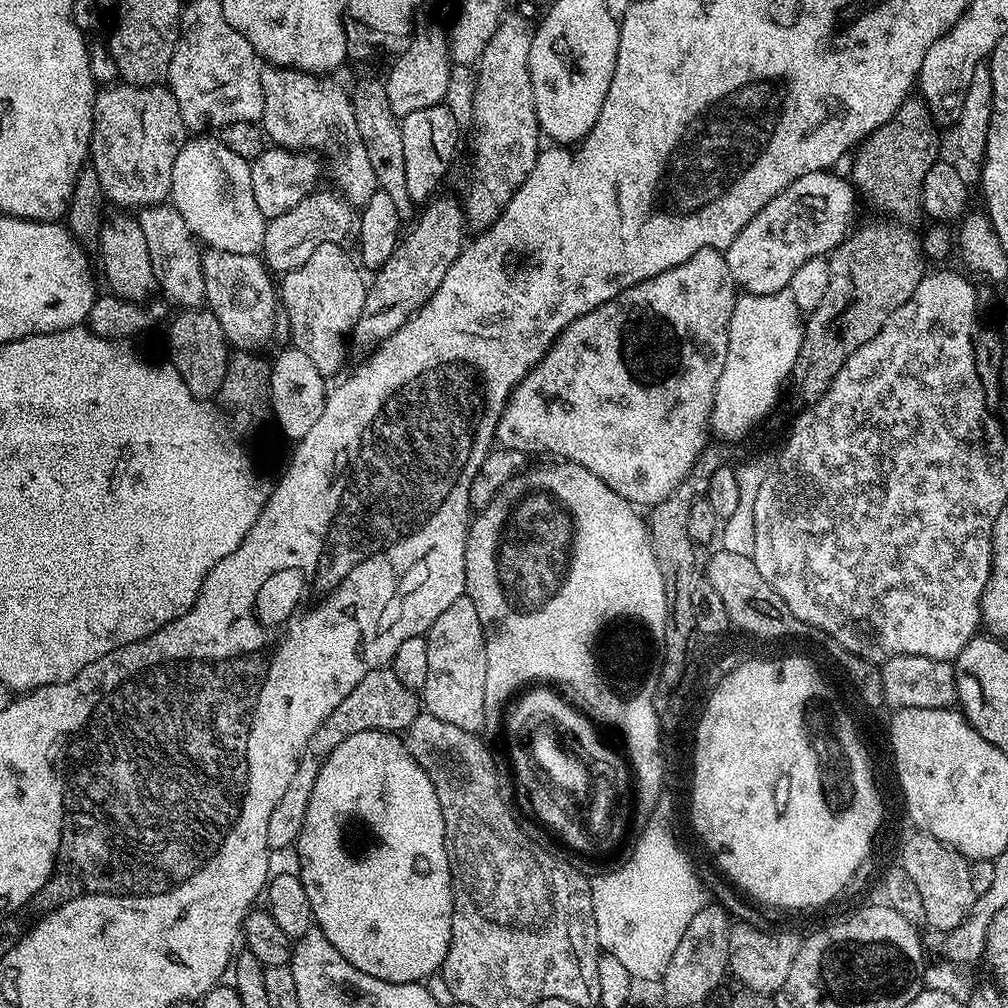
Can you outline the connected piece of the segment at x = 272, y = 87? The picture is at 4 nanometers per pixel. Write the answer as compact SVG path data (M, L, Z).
M268 66L261 71L262 98L264 99L264 113L259 123L264 129L264 135L275 147L291 148L293 150L312 150L320 148L326 142L343 142L336 150L336 164L332 168L334 185L353 206L363 206L373 196L378 185L374 168L367 157L366 148L362 145L358 122L354 117L352 97L346 88L332 81L331 77L314 72L297 72L294 68L278 68Z

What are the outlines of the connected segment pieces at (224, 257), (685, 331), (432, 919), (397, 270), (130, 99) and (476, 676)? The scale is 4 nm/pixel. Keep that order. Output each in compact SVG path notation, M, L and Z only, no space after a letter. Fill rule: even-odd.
M208 248L201 255L206 282L204 299L220 323L229 345L246 352L259 353L272 340L278 316L278 288L259 255L226 253Z
M703 248L698 250L686 262L666 270L649 280L643 280L628 288L625 292L619 292L614 299L607 300L602 306L598 306L593 312L587 312L582 318L578 318L560 335L552 349L535 364L522 378L522 382L513 388L507 404L504 405L504 413L496 423L495 443L499 447L506 448L510 452L553 452L553 457L564 462L571 462L590 470L610 490L619 494L620 499L628 501L629 505L655 506L661 504L682 481L688 479L690 470L696 464L696 459L701 456L709 443L710 425L712 423L712 402L718 378L722 374L722 366L726 362L726 350L728 349L728 331L730 330L730 314L734 314L738 289L732 281L732 275L728 264L724 260L724 252L715 248Z
M363 732L350 734L342 746L338 746L324 760L318 770L318 778L314 782L314 790L310 794L310 806L306 806L306 822L302 822L302 834L294 845L300 855L300 881L306 886L306 898L310 898L312 918L315 927L330 938L330 946L350 962L362 974L370 974L379 980L391 984L414 984L427 981L428 977L441 971L446 950L450 946L450 930L452 929L452 875L448 851L444 841L444 823L442 822L442 806L438 806L438 794L434 790L434 782L418 766L418 762L408 752L408 745L399 735L391 732Z
M433 199L428 208L411 225L412 233L399 241L390 258L386 259L375 273L376 276L368 284L366 306L362 306L362 314L358 318L356 328L350 340L360 348L375 349L390 334L394 334L407 320L412 319L424 303L442 286L442 278L446 278L446 270L459 258L466 247L464 232L466 221L461 205L452 200Z
M123 82L101 87L92 102L90 167L98 170L105 201L120 210L139 210L165 203L171 194L174 160L189 136L190 130L182 122L182 110L178 110L178 102L167 87L140 88Z
M466 594L458 598L434 621L426 633L426 682L422 708L458 730L483 733L486 722L486 638L484 627Z

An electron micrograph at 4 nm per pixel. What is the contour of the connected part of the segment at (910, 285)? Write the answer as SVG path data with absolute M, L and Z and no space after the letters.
M909 98L902 102L902 106L892 115L890 122L869 134L855 149L850 180L859 199L863 203L865 200L870 207L893 216L900 224L864 224L860 229L857 227L836 247L836 251L827 257L830 266L830 286L826 286L822 302L803 325L804 340L800 343L796 363L792 365L791 379L796 380L796 388L800 391L801 398L808 400L804 402L818 401L822 394L826 394L830 382L836 377L838 370L842 370L846 358L850 358L850 354L854 354L856 348L870 342L870 338L874 338L874 334L878 334L878 330L882 330L884 323L892 317L894 310L910 302L914 290L918 290L918 282L922 282L926 275L926 256L922 251L921 237L916 237L904 224L912 224L916 219L921 219L922 182L926 182L926 170L938 163L939 156L936 155L940 152L939 146L936 145L936 131L938 128L931 112L928 111L928 105L923 99Z

